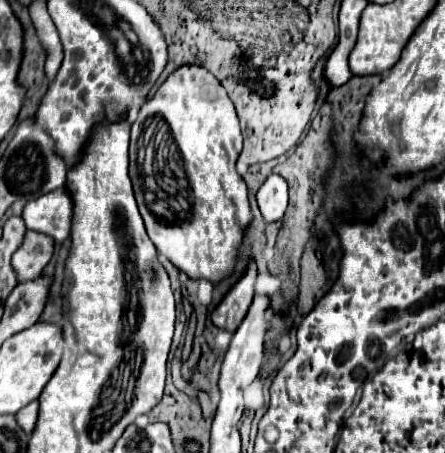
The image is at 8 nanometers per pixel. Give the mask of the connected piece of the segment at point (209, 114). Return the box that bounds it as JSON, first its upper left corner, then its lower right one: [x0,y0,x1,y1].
[129,65,251,283]

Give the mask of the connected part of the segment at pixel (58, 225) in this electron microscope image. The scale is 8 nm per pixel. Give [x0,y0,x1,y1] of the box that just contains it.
[22,189,71,243]

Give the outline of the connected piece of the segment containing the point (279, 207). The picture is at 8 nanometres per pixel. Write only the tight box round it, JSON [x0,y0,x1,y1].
[257,173,289,221]

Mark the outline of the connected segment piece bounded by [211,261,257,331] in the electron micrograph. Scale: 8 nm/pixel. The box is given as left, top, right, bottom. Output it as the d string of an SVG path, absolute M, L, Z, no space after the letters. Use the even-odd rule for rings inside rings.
M249 261L245 273L235 281L235 285L231 285L231 289L225 293L221 303L211 313L211 319L217 327L229 329L229 331L237 329L237 325L241 323L241 319L245 317L251 305L255 277L257 277L255 261Z

